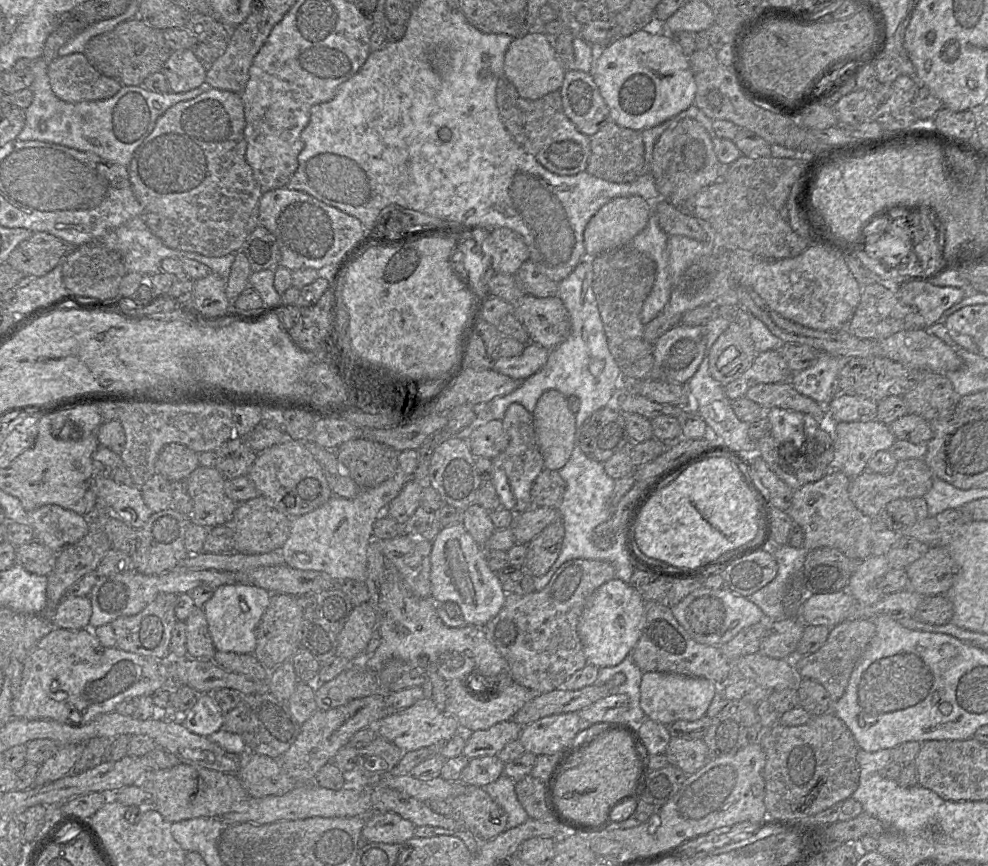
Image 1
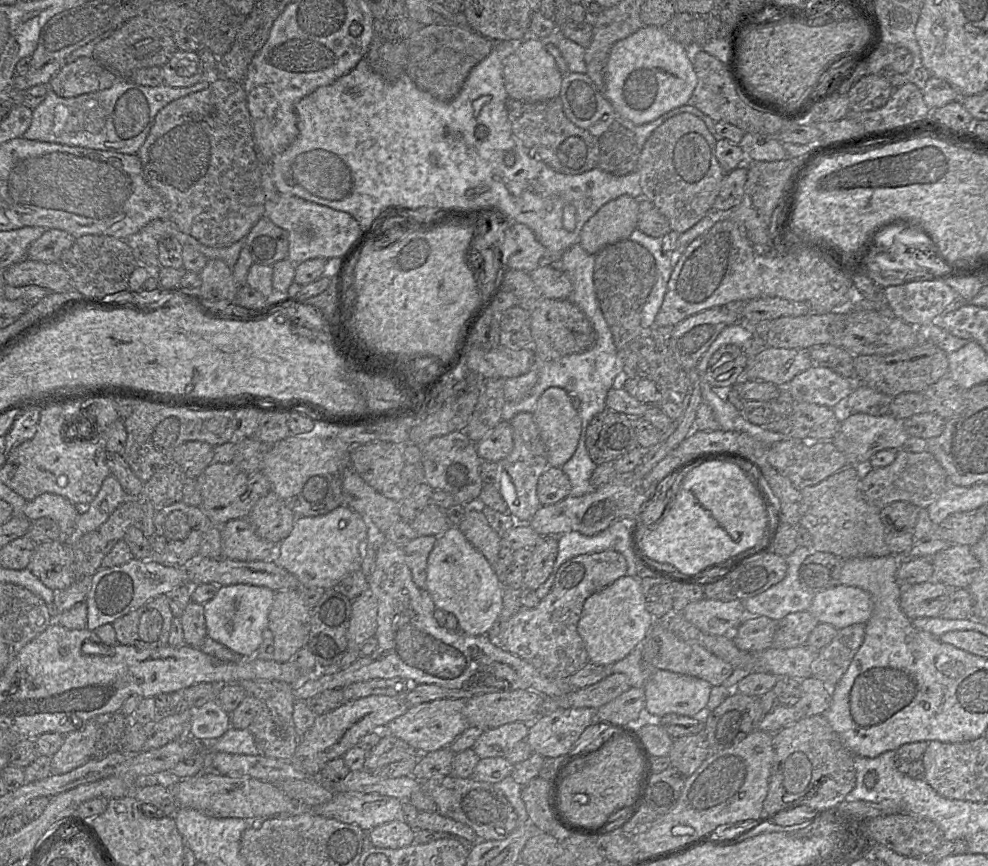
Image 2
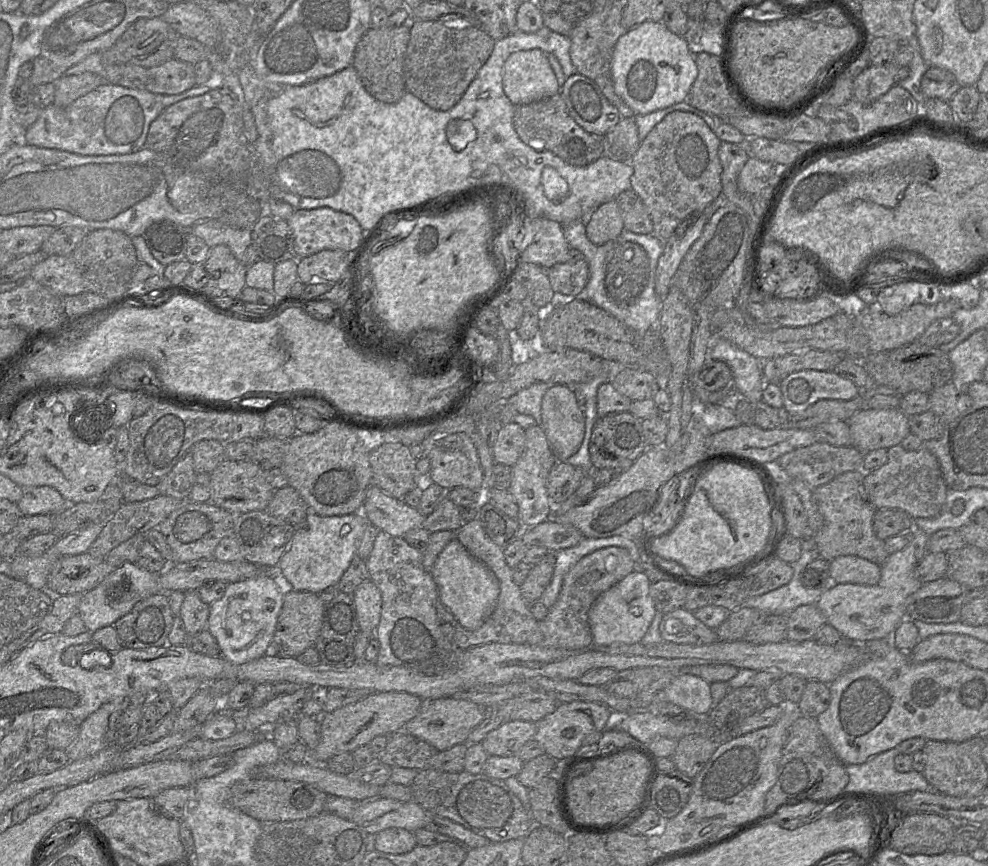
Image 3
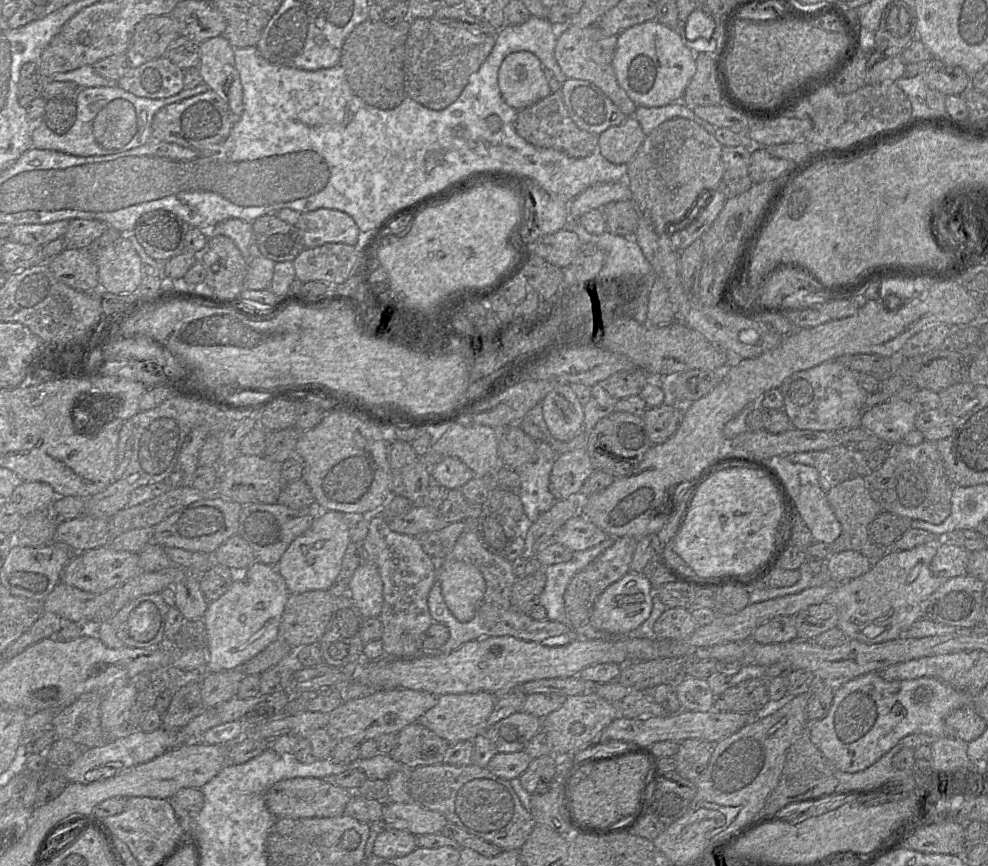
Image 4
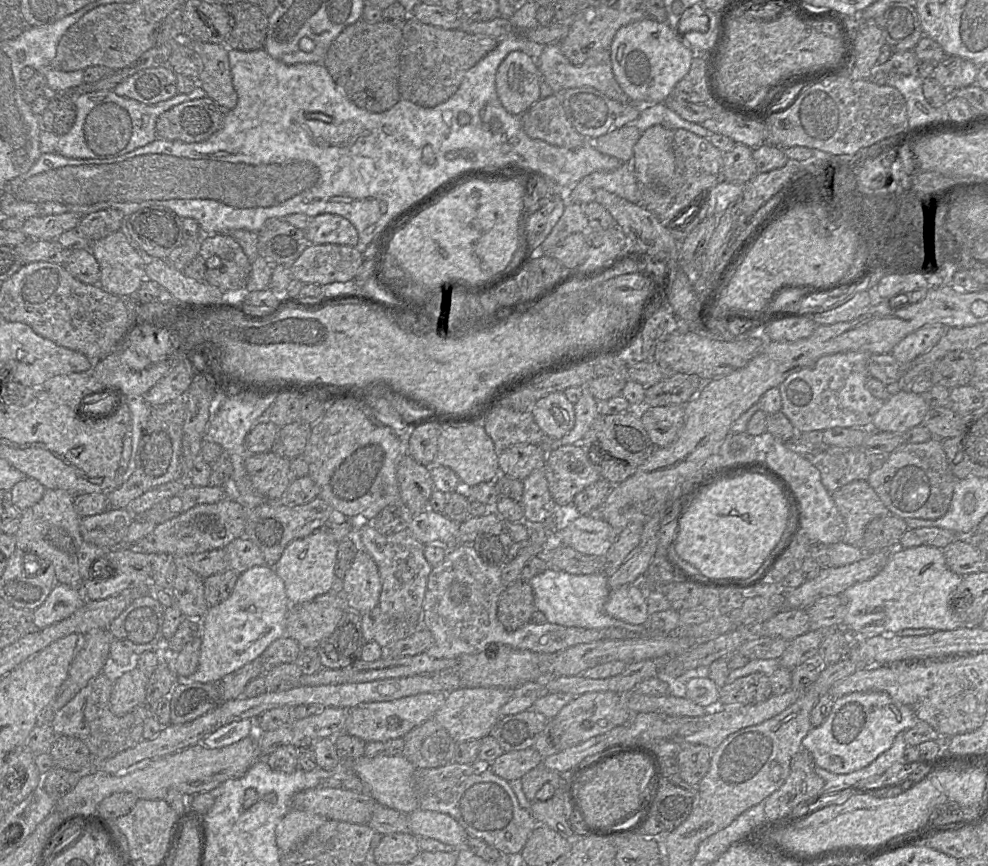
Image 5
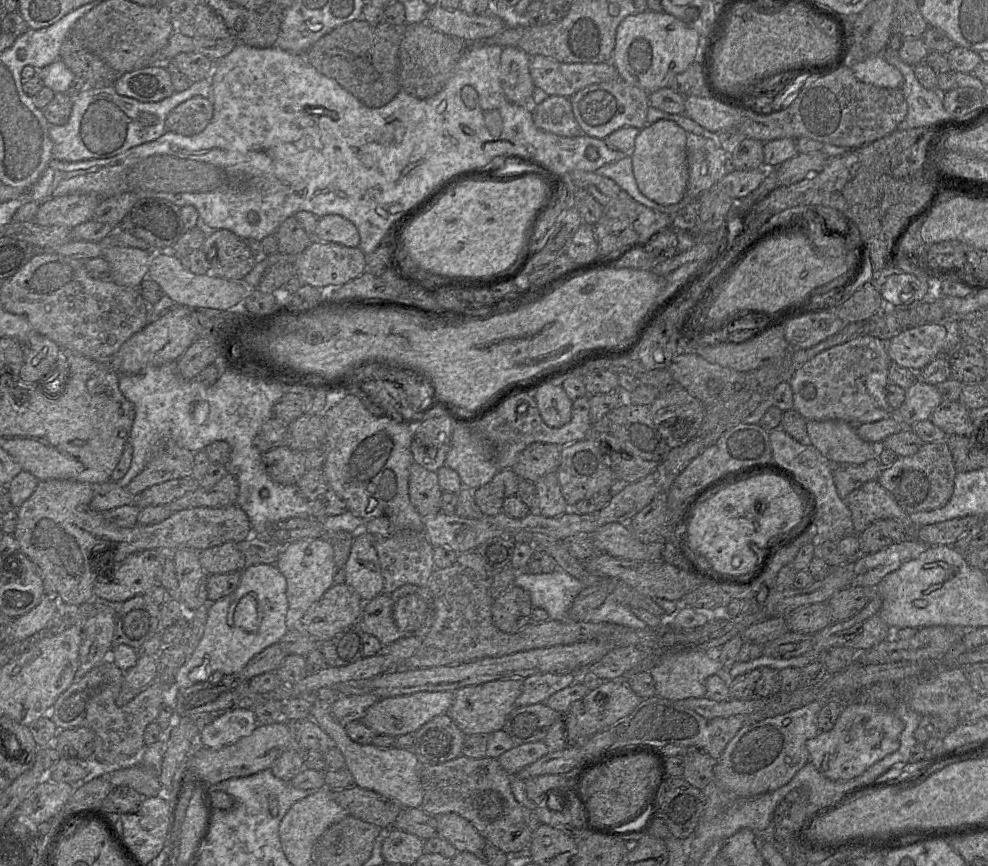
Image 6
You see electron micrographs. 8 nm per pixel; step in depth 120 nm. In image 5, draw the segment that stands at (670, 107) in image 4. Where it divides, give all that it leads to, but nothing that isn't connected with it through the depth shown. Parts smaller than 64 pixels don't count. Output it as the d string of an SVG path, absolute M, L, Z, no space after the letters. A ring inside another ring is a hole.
M665 103L643 105L639 117L627 125L636 125L641 133L651 126L662 125L672 130L686 129L705 138L713 134L700 124L683 119Z

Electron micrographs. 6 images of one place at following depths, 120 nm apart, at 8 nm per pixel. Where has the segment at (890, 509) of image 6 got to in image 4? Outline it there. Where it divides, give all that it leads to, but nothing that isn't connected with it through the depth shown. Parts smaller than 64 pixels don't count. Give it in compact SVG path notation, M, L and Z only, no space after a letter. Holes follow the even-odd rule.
M856 476L845 480L827 491L829 504L841 524L840 536L830 544L831 554L847 550L857 551L873 565L877 563L888 551L875 544L868 535L871 522L882 512L880 505L872 498L865 485L863 476Z

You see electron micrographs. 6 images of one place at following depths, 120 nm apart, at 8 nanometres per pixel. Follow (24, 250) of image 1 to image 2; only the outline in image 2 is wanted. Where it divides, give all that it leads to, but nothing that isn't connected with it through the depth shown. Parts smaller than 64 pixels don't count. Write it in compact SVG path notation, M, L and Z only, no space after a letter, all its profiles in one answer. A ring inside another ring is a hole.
M46 230L39 239L29 246L26 258L45 263L59 262L61 255L73 245L75 240L65 231Z

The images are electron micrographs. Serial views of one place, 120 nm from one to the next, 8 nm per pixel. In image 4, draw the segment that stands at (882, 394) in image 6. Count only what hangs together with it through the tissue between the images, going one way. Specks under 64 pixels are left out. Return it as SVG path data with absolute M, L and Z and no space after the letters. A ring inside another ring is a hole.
M832 360L785 379L779 389L784 399L783 411L793 428L836 431L859 427L868 394L859 385L857 373L841 362Z

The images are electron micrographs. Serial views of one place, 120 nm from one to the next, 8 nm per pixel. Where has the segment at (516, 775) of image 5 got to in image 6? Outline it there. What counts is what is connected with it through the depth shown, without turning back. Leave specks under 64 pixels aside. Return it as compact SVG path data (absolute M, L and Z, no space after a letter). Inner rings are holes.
M536 741L515 745L501 754L497 761L510 775L516 776L521 770L534 763L549 752L544 741Z

